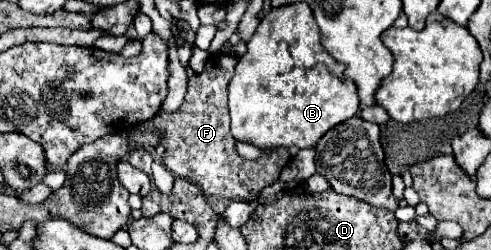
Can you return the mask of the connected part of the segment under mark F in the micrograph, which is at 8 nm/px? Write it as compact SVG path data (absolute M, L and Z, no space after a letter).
M212 54L206 62L204 72L194 74L188 80L184 104L176 112L158 112L152 120L130 126L128 130L120 130L118 134L130 140L132 132L160 132L160 144L166 148L162 158L174 176L192 180L208 196L252 202L264 186L274 184L278 180L280 170L290 162L290 154L286 148L272 148L264 150L262 156L256 160L244 160L236 152L234 138L230 134L226 94L228 84L234 76L236 62L238 60L230 54Z

